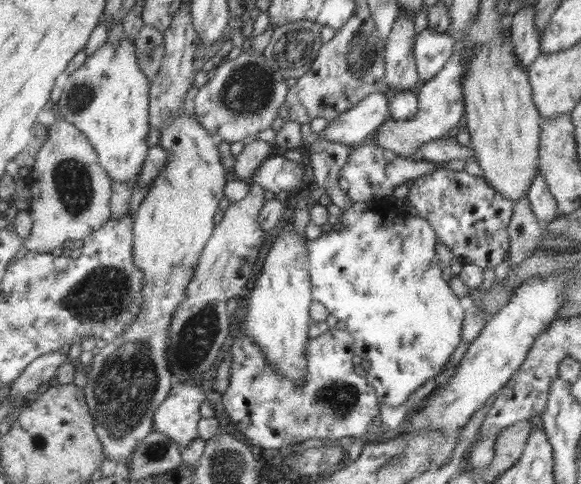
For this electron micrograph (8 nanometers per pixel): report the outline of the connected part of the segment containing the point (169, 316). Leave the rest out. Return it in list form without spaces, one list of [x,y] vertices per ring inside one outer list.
[[[187,112],[177,114],[160,127],[160,145],[168,149],[169,163],[165,171],[153,180],[149,192],[135,213],[134,255],[136,264],[144,271],[144,303],[141,314],[132,326],[113,343],[95,351],[91,366],[86,370],[88,382],[84,387],[89,411],[96,423],[96,432],[104,445],[107,458],[119,465],[127,465],[137,444],[154,432],[154,417],[157,409],[168,398],[175,383],[166,356],[170,341],[173,315],[188,298],[188,285],[192,282],[202,253],[216,229],[215,213],[219,201],[225,194],[227,173],[221,163],[217,148],[218,140]]]

